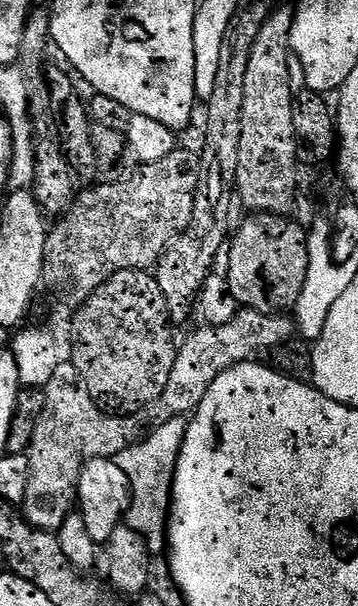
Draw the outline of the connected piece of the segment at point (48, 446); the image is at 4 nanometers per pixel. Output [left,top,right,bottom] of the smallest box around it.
[23,308,295,534]

